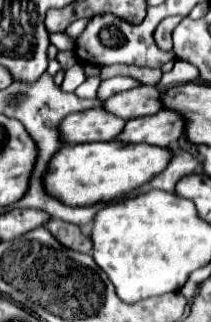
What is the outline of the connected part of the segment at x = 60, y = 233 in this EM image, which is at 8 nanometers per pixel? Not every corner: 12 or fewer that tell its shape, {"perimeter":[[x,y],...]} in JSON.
{"perimeter":[[51,219],[45,225],[65,247],[91,253],[91,239],[73,223]]}

